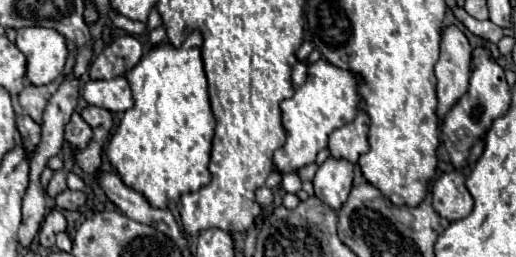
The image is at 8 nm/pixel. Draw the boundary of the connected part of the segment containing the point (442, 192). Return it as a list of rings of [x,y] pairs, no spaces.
[[[454,170],[454,172],[442,174],[434,182],[432,194],[434,194],[434,202],[432,202],[434,210],[450,222],[468,216],[472,210],[472,196],[464,186],[462,172]]]

